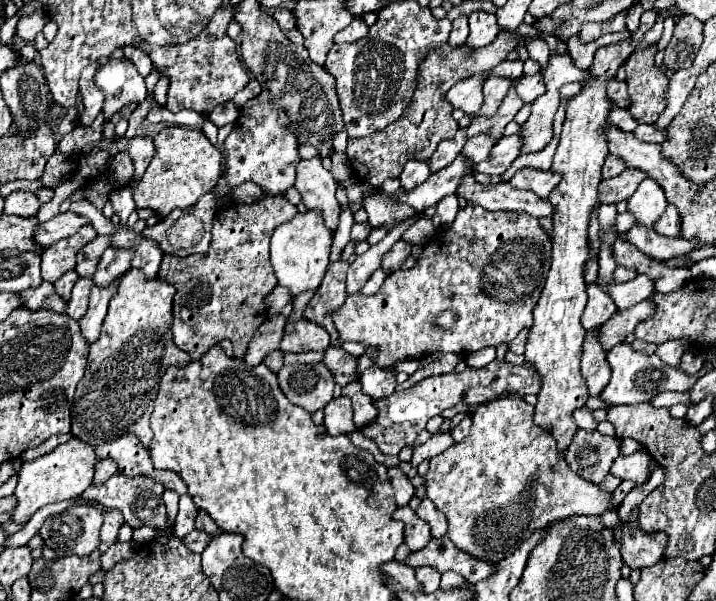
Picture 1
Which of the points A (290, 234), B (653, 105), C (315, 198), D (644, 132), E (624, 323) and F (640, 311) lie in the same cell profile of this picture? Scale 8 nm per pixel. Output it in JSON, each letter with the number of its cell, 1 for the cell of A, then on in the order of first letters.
{"A":1,"B":2,"C":3,"D":4,"E":5,"F":5}

